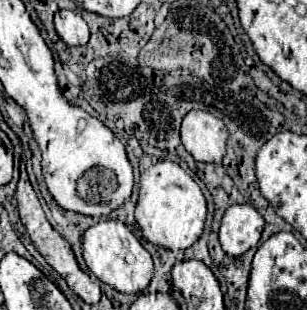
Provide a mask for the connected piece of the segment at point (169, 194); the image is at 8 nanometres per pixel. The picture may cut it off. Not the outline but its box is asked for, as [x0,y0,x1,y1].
[135,161,207,251]

